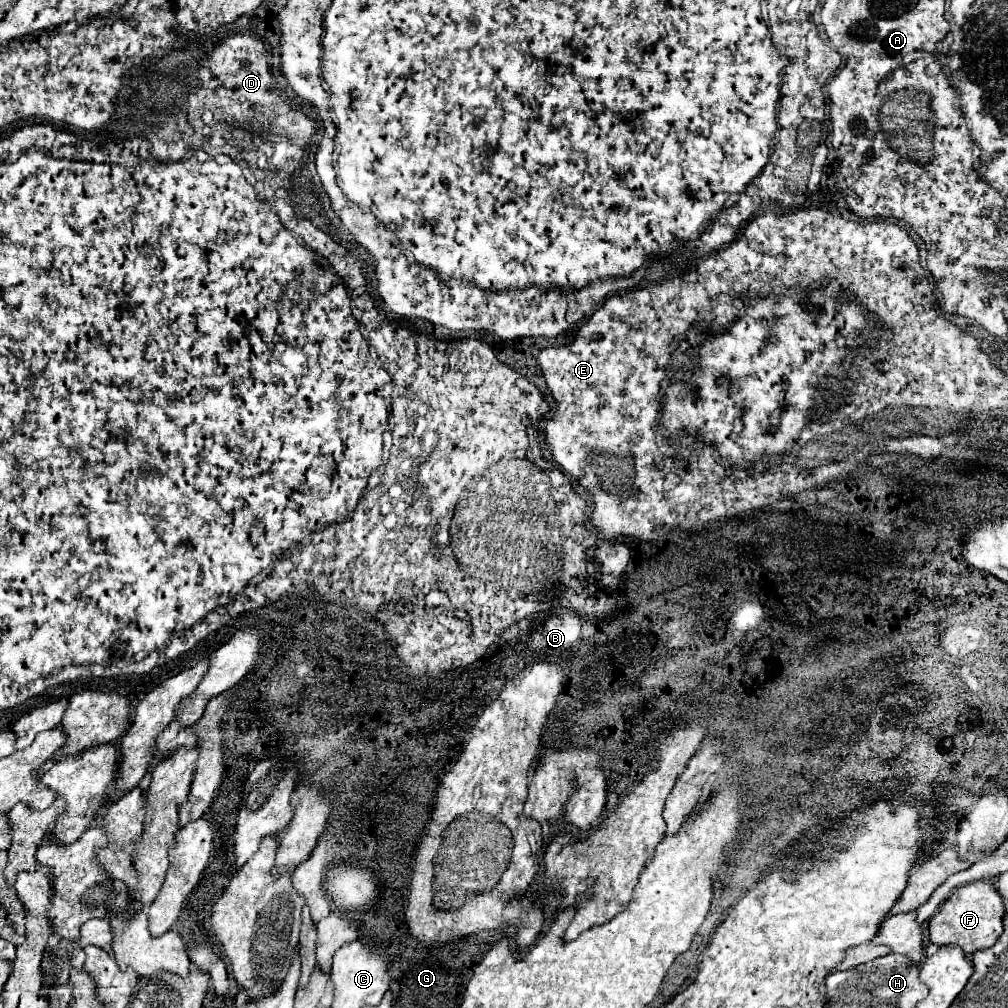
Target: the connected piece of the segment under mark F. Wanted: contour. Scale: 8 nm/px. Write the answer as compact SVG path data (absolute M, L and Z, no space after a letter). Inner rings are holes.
M969 882L967 886L961 886L953 890L953 894L943 902L941 910L929 920L929 940L937 946L955 944L959 946L967 956L971 956L977 950L991 948L999 936L1003 934L1003 898L997 894L991 882Z

